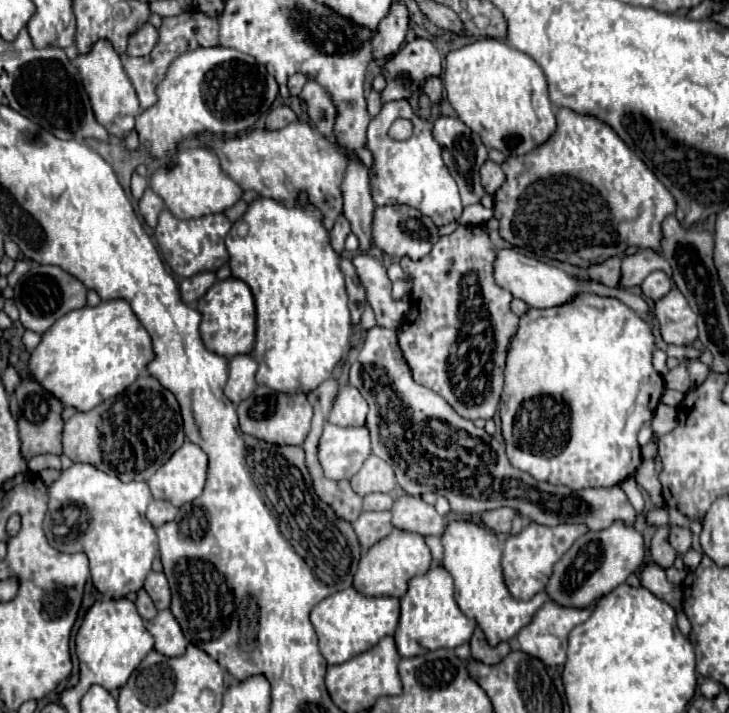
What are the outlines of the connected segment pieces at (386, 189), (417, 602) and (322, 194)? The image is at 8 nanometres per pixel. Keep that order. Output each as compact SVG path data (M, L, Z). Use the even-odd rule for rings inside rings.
M390 101L382 105L380 115L374 117L368 125L368 147L374 153L370 187L376 205L410 205L434 219L438 227L460 219L460 193L452 175L446 171L446 165L442 163L440 147L432 137L432 123L414 115L408 101ZM400 117L412 121L414 125L412 135L404 141L392 139L388 135L390 125Z
M432 567L426 575L410 579L406 595L400 599L402 615L396 627L396 649L400 657L416 657L426 651L454 649L466 641L476 627L474 619L468 619L454 601L454 579L444 567Z
M294 121L290 125L286 125L284 129L278 131L266 131L266 129L252 129L252 133L242 133L238 137L230 137L224 141L214 139L214 135L204 135L202 137L212 149L214 153L220 157L222 161L222 169L242 187L242 189L254 189L258 195L274 199L284 203L286 207L298 207L300 205L300 193L308 195L308 203L314 205L320 213L322 213L322 223L324 227L330 231L332 225L336 223L338 215L342 213L342 181L344 181L344 173L348 167L346 157L342 157L342 153L338 151L338 147L328 141L322 133L318 133L316 129L312 129L308 123L304 121Z

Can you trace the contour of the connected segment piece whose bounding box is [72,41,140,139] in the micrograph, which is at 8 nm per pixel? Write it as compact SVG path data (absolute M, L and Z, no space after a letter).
M98 41L88 55L78 55L74 61L74 67L78 67L82 75L82 85L86 87L86 93L92 103L92 111L96 115L96 121L106 127L106 131L114 139L124 139L134 129L134 119L140 115L140 105L136 91L124 73L124 67L120 63L120 55L112 49L110 41Z

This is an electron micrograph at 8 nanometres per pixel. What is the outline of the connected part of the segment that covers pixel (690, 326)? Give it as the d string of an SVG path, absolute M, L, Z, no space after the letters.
M672 287L668 295L656 301L654 317L658 319L660 335L668 345L690 347L698 339L696 315L678 287Z

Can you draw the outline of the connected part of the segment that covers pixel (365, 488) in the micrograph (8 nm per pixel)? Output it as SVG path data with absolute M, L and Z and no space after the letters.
M370 455L366 459L362 469L358 471L358 475L354 475L350 483L360 497L368 493L390 493L396 487L392 467L376 455Z

